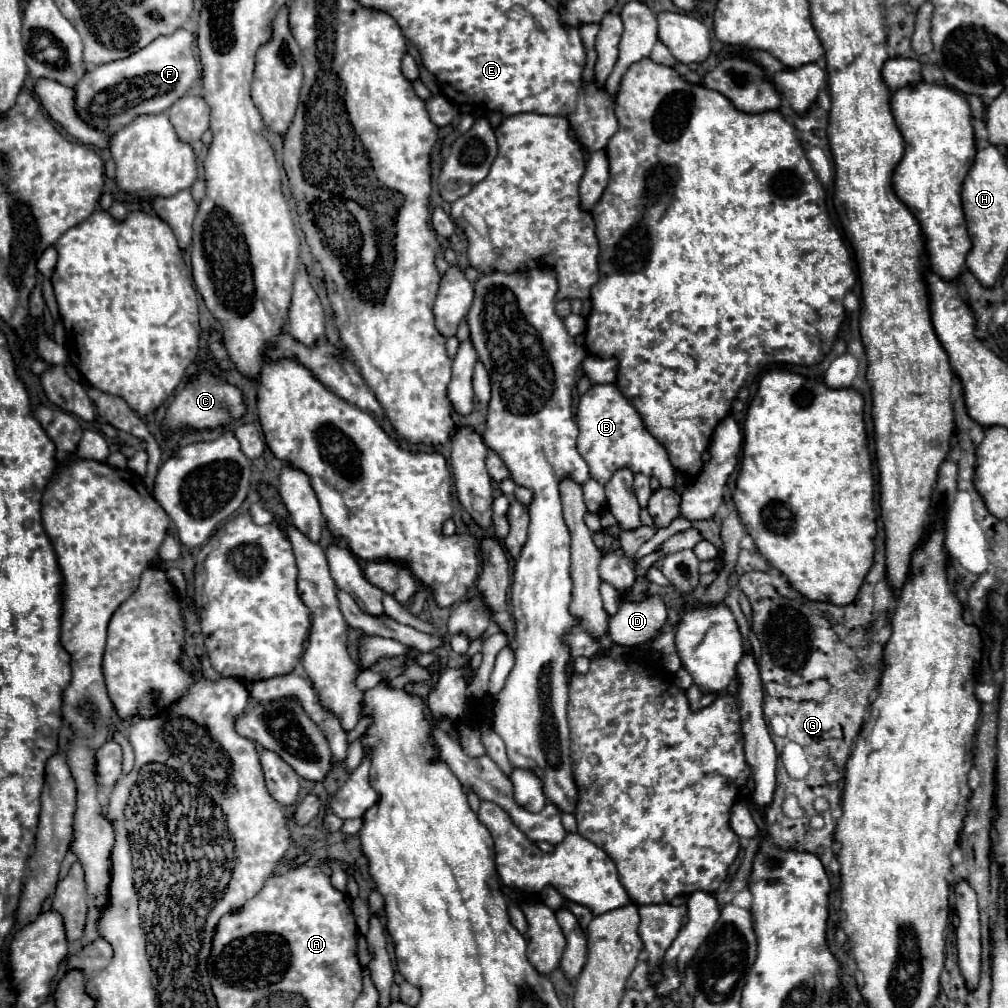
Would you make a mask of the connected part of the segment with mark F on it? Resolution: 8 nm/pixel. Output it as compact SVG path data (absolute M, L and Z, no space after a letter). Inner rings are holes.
M186 29L158 37L130 57L98 65L86 71L74 87L74 107L86 125L98 131L118 131L134 117L164 113L176 103L200 75L200 63L194 55L196 39Z

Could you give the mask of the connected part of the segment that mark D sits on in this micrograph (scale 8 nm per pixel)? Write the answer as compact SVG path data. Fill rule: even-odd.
M648 593L644 601L628 601L620 597L618 611L610 617L608 633L616 645L640 647L662 631L666 619L666 605L656 593Z

